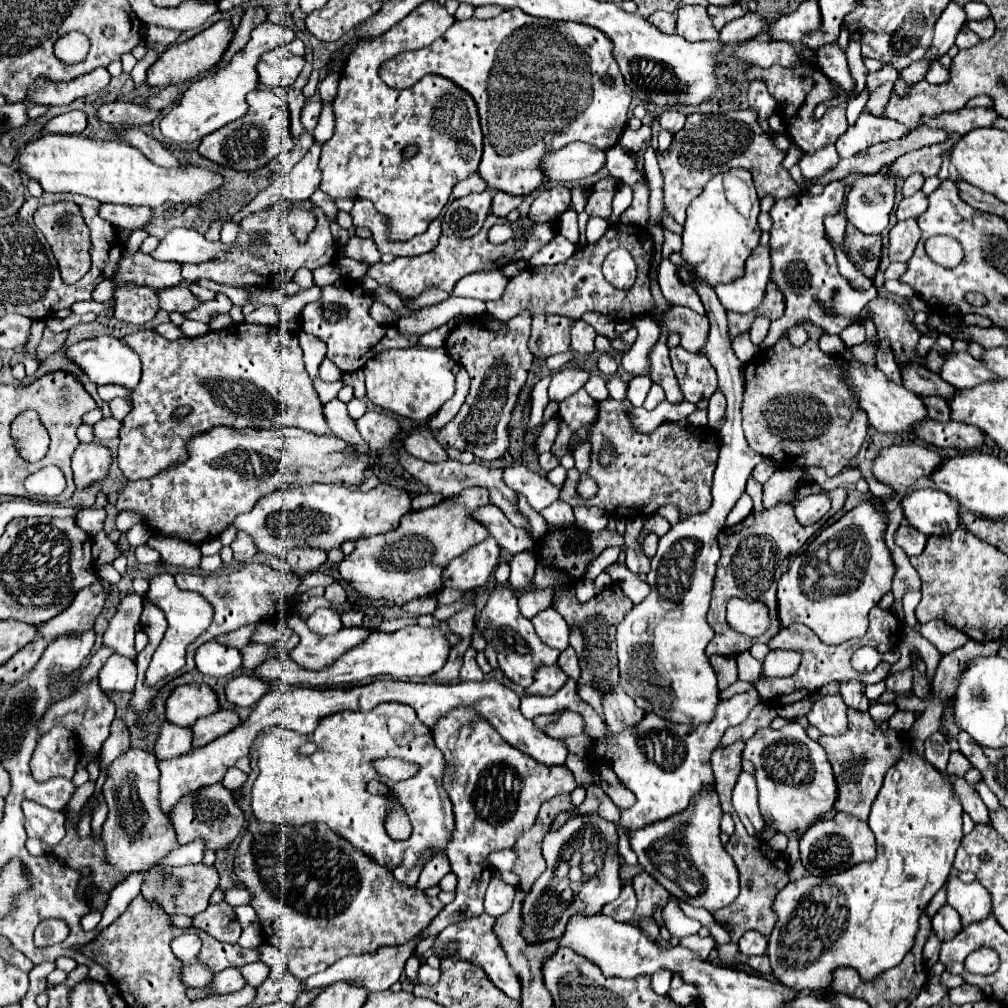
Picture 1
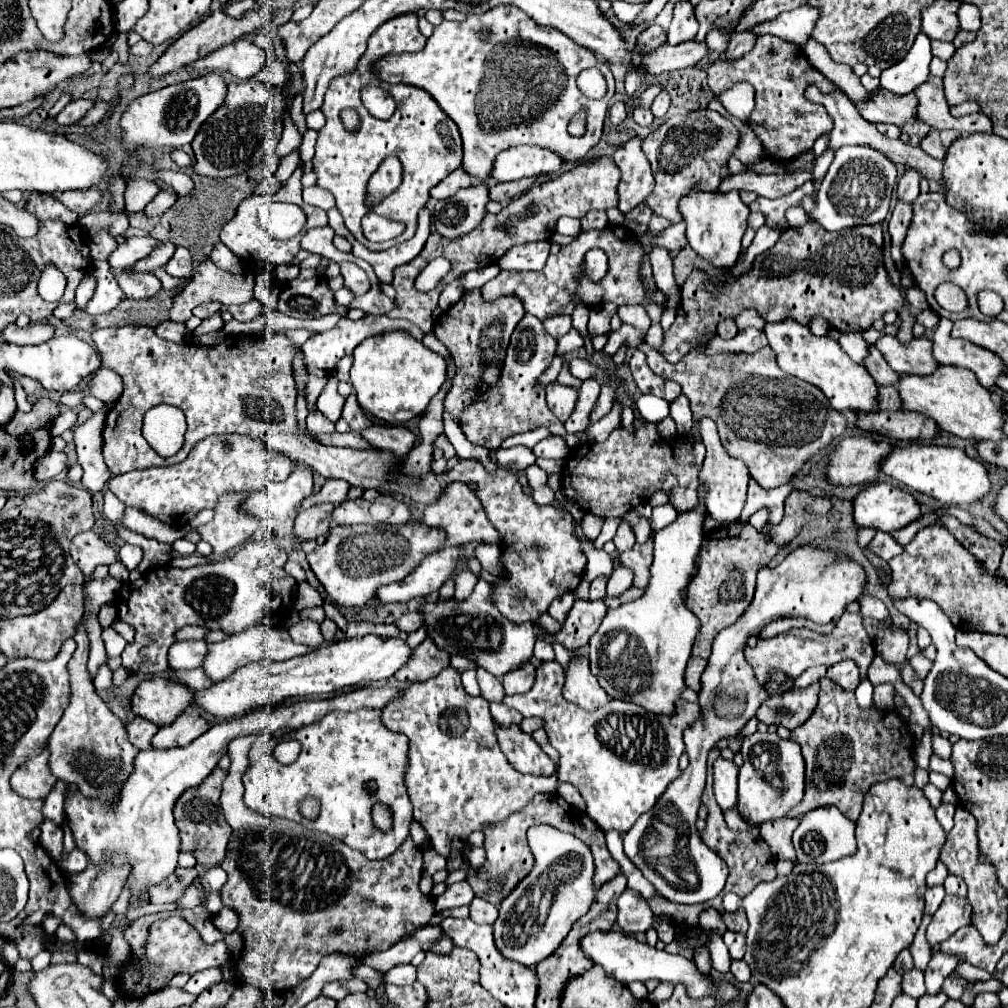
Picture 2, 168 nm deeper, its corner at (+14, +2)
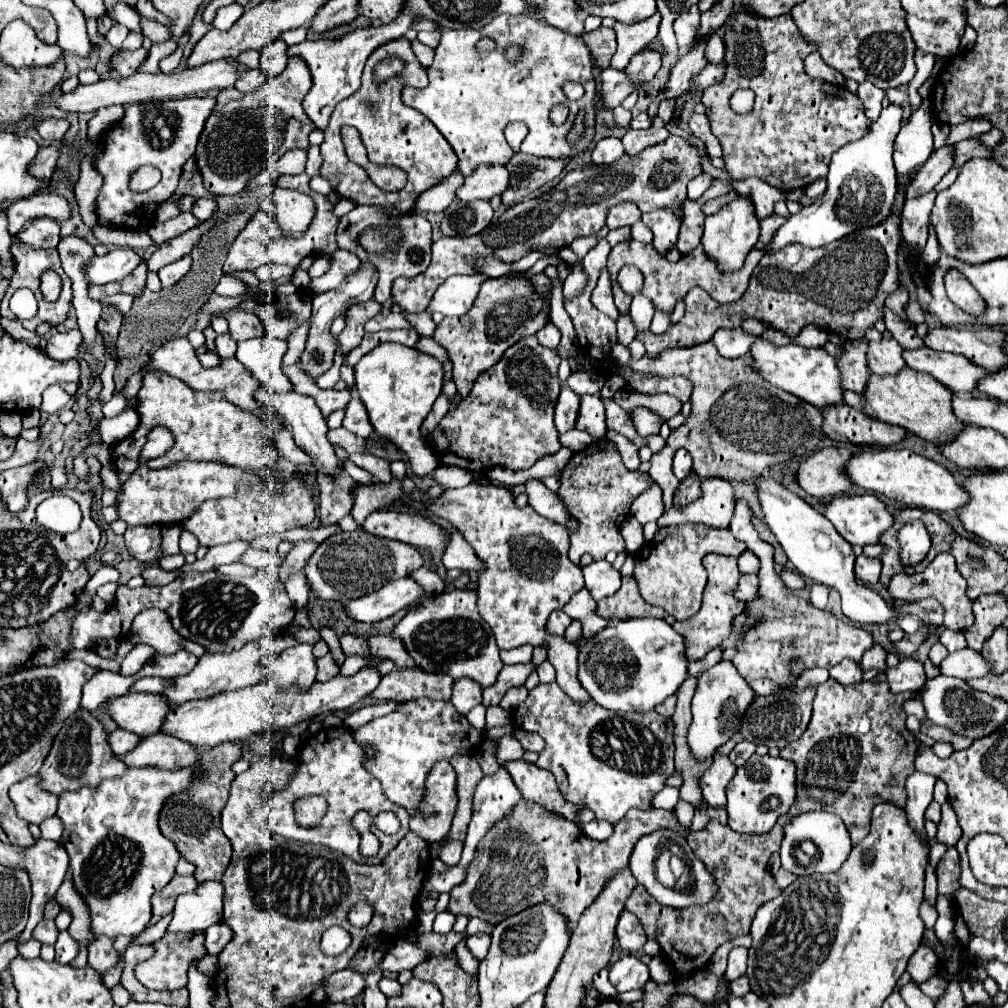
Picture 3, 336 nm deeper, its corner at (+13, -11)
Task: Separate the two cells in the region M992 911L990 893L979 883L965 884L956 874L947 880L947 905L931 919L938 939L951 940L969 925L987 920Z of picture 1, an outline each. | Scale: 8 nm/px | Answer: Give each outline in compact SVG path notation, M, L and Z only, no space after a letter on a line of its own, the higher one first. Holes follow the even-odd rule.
M956 874L947 880L947 904L957 911L961 919L961 930L969 925L987 920L992 911L990 893L979 883L965 884Z
M948 904L934 915L931 925L941 942L951 940L961 932L961 919L957 916L957 911Z

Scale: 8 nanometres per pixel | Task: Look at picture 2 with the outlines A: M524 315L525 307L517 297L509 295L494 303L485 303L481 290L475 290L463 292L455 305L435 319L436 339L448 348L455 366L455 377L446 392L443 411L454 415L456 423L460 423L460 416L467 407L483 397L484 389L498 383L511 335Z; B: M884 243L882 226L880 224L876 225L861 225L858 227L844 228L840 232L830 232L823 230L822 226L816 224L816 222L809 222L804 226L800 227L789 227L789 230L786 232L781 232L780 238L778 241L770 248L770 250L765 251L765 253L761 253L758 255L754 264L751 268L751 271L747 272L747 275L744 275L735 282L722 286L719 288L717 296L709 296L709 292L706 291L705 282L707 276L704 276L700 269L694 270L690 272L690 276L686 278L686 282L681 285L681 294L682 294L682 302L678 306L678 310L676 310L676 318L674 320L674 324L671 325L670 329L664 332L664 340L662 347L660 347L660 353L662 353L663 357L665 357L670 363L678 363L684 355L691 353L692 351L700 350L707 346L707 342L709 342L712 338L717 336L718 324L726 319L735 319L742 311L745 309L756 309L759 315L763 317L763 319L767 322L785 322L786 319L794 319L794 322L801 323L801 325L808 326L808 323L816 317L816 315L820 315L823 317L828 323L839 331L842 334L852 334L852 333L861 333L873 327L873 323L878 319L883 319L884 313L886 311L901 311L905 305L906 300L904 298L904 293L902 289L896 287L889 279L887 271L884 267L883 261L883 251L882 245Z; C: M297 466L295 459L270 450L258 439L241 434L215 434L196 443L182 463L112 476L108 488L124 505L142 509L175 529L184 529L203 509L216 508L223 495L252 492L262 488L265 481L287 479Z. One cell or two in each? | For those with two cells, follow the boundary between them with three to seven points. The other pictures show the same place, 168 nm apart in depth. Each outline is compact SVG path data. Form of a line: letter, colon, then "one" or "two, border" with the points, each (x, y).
A: one
B: one
C: one

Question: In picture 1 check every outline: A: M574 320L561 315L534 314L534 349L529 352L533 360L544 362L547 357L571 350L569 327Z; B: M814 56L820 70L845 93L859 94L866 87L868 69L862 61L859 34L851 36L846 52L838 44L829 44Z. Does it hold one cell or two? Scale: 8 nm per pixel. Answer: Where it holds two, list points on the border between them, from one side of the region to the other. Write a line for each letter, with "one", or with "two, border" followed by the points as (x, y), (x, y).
A: one
B: two, border (845, 52), (849, 73), (854, 82), (854, 93)

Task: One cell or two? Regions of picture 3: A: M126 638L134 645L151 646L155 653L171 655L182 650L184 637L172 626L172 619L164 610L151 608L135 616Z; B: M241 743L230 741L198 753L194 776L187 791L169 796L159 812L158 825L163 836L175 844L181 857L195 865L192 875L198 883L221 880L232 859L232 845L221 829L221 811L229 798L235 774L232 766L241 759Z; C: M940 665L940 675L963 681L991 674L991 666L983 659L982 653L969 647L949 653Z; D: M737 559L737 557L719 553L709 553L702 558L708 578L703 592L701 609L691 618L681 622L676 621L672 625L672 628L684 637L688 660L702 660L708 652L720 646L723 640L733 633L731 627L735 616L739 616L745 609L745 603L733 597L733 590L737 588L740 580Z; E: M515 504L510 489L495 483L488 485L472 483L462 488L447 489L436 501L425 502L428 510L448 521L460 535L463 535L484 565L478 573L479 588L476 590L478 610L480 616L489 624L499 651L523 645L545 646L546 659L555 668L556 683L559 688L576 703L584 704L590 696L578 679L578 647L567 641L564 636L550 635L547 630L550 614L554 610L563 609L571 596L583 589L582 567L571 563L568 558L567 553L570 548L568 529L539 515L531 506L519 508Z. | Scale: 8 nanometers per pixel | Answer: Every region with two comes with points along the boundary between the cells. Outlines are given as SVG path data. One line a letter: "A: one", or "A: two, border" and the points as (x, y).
A: one
B: one
C: one
D: one
E: one

